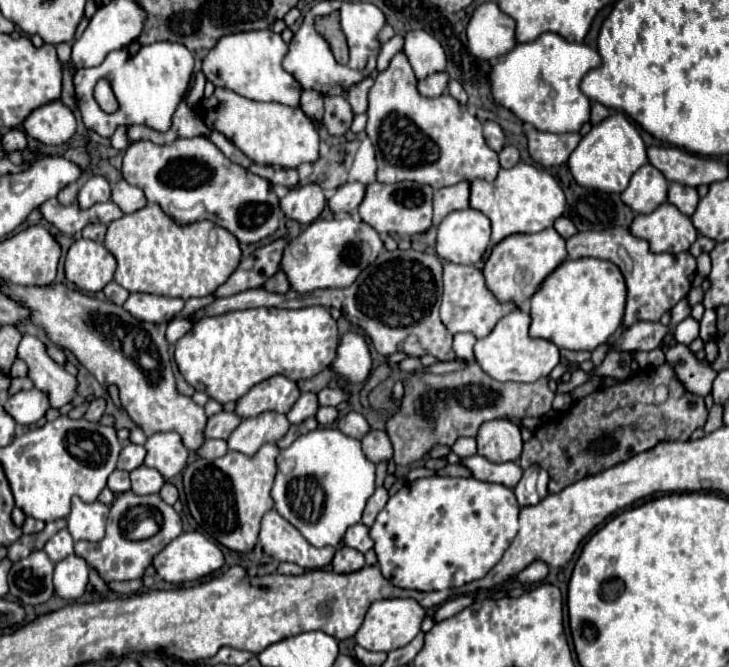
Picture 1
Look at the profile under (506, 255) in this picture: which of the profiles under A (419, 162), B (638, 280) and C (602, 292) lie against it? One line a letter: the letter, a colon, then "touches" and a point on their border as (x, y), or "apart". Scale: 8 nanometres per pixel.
A: apart
B: touches (566, 249)
C: touches (543, 281)

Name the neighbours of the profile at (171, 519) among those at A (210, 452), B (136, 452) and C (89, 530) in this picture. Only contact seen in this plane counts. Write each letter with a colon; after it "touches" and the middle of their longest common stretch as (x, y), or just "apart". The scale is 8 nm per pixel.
A: apart
B: apart
C: touches (104, 531)

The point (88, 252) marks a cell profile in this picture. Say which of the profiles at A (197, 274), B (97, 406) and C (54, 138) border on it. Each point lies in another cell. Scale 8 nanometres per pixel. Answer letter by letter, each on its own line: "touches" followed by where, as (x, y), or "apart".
A: touches (113, 256)
B: apart
C: apart

